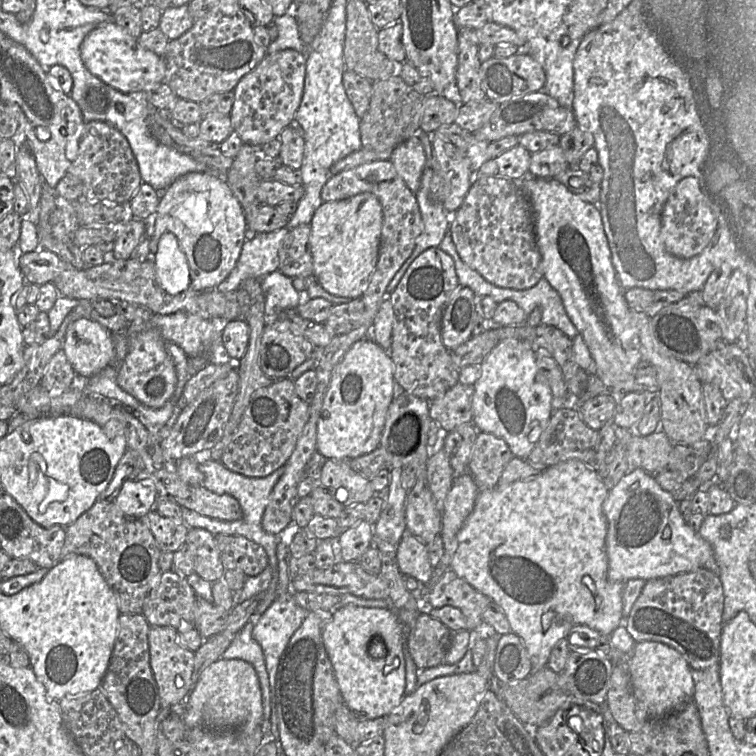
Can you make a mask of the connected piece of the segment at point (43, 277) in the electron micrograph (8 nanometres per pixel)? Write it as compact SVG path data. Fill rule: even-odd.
M45 249L22 254L19 258L19 267L25 283L37 285L52 283L60 272L75 268Z

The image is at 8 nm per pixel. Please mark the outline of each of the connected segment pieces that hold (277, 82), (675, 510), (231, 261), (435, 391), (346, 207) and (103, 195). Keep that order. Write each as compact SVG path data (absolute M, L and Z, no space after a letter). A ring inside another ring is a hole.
M285 49L266 54L263 60L235 86L234 102L229 114L233 131L243 143L261 147L294 122L300 105L307 64L307 54Z
M636 468L628 471L608 491L603 503L607 520L606 552L608 556L608 578L613 582L627 582L630 579L646 581L687 573L702 568L714 553L711 545L695 532L683 519L678 501L656 481L653 474Z
M191 172L177 178L161 193L150 254L156 255L163 234L174 234L188 259L190 288L195 291L212 290L236 266L247 232L244 210L224 178Z
M431 247L411 263L391 293L393 324L390 357L395 366L394 379L405 392L432 401L459 382L462 368L454 364L441 337L444 309L459 286L453 258L439 247Z
M370 192L320 205L310 223L310 246L313 274L327 292L350 299L363 296L377 264L382 224L381 203Z
M103 121L85 123L78 156L71 162L68 174L81 179L84 193L80 198L88 201L123 204L131 200L142 183L137 161L126 137L117 128Z

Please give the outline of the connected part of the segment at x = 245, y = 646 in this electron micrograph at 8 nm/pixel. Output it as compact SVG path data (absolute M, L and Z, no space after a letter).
M248 622L234 637L228 648L224 651L221 658L242 659L249 662L255 669L262 693L263 720L261 730L264 734L262 744L273 742L271 732L271 698L269 687L269 676L266 670L263 650L259 643L252 637L254 627L253 622Z

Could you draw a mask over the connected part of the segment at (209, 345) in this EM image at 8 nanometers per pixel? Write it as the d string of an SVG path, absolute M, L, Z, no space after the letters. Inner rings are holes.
M185 311L169 315L154 314L148 323L128 323L127 333L150 328L158 329L166 342L176 343L188 357L207 356L209 363L223 364L225 361L221 359L226 354L226 349L224 349L222 333L229 321L223 317L203 318Z

